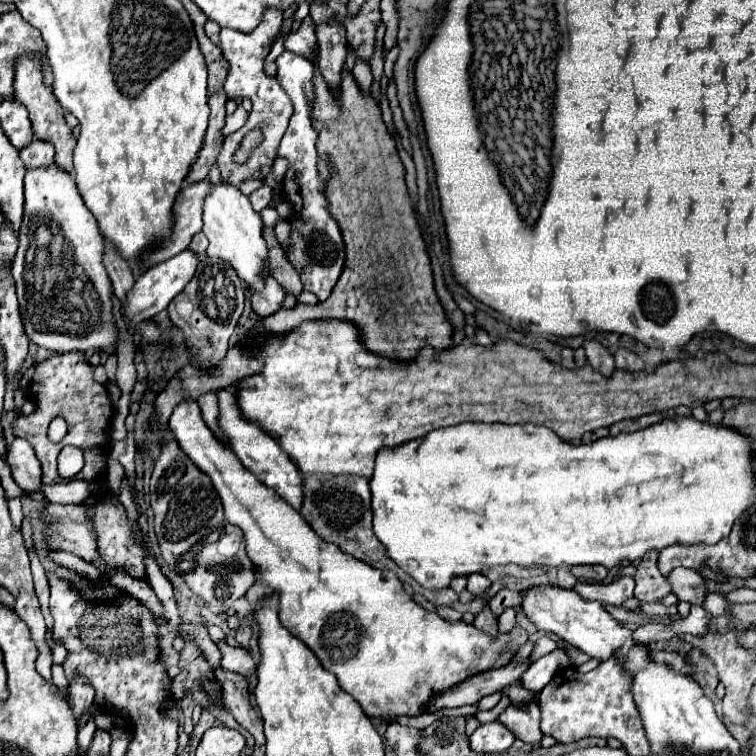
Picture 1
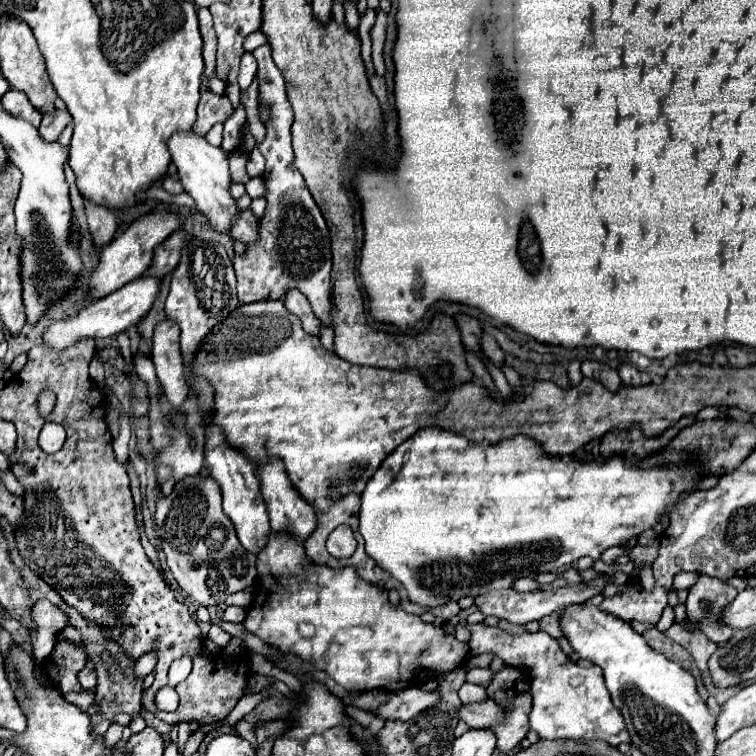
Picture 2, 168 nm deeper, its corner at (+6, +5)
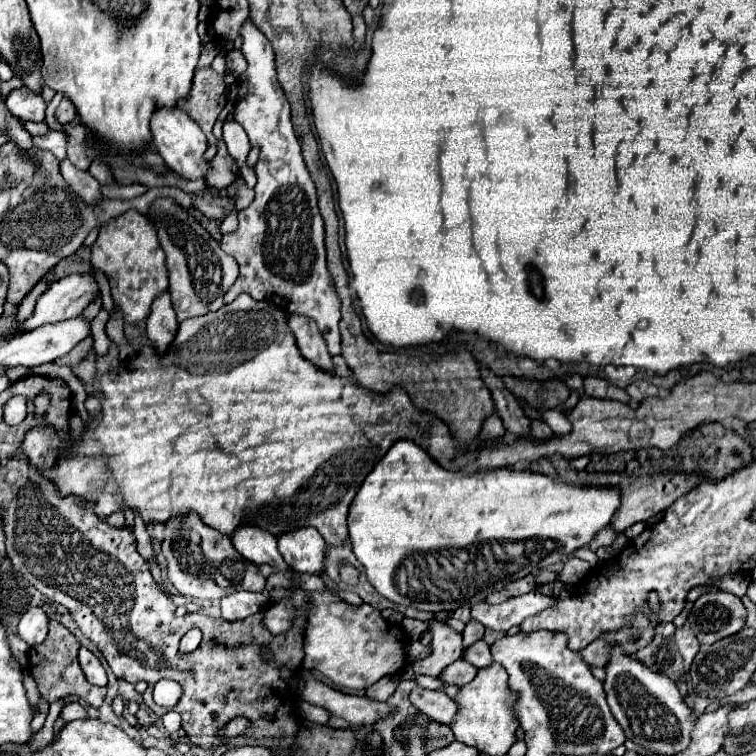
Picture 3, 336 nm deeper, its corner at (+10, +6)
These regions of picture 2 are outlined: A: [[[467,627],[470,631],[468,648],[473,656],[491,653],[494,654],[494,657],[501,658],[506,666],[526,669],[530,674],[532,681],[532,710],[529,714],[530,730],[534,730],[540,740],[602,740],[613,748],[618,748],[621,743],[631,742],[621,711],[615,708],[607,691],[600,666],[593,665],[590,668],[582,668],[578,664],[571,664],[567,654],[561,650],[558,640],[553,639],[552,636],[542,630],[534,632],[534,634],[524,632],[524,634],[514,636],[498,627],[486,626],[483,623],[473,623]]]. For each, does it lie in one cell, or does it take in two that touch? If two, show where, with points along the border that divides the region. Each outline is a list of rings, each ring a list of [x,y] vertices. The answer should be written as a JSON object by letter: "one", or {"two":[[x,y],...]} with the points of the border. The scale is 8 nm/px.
{"A":"one"}

